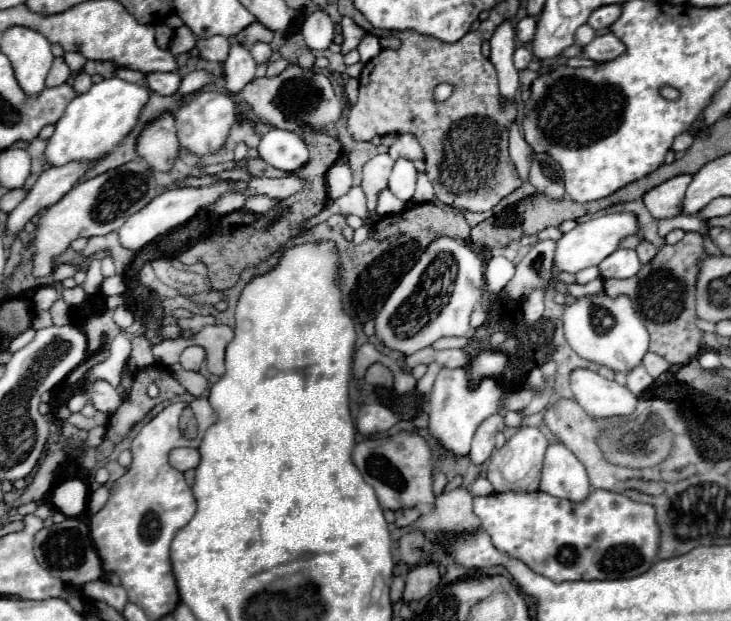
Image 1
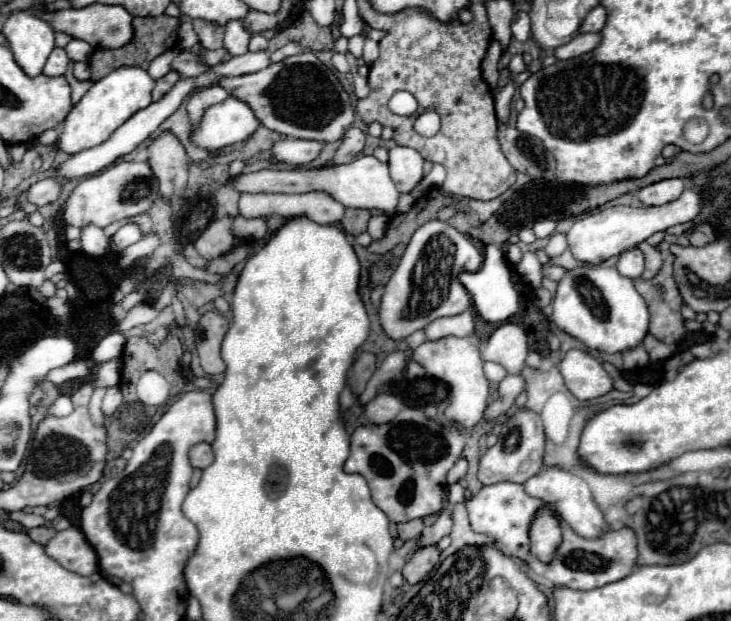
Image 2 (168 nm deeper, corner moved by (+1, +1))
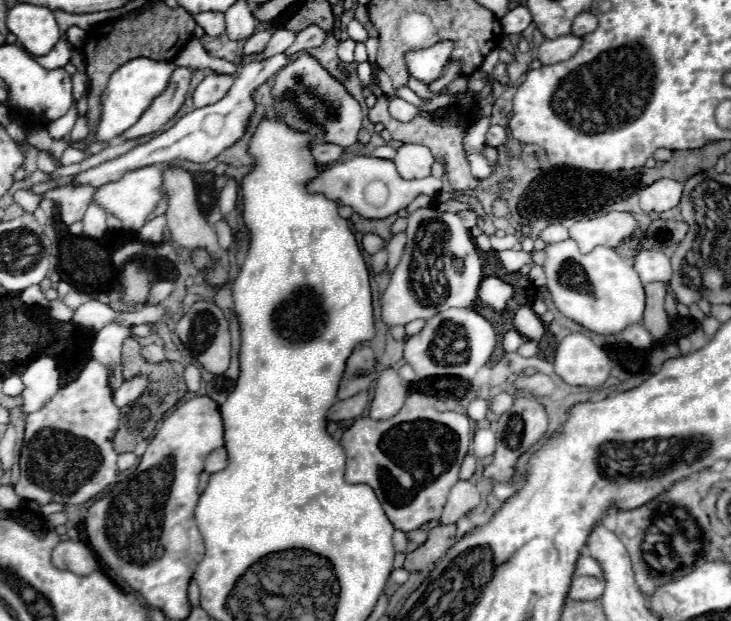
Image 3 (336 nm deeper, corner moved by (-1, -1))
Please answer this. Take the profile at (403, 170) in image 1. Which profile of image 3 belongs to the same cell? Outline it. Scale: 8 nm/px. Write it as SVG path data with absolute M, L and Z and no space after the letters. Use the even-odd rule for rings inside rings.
M402 145L396 151L394 163L404 179L424 179L430 175L434 157L424 145Z

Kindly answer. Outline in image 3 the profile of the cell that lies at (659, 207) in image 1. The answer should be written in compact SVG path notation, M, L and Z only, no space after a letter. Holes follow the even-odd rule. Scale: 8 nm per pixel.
M660 179L640 191L640 207L644 211L668 211L680 203L684 185L672 179Z

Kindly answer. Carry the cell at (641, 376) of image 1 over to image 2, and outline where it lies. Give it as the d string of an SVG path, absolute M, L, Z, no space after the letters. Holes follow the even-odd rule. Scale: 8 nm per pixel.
M642 345L634 349L626 349L622 355L624 355L624 369L636 369L648 365L648 353Z

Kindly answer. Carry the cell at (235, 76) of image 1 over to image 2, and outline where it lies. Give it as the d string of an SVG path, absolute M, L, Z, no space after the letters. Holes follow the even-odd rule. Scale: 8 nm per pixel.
M228 21L224 25L224 47L230 55L242 55L248 51L250 33L244 29L242 21Z

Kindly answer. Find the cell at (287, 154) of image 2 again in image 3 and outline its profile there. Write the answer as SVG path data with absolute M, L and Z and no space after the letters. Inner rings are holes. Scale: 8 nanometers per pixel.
M316 143L310 147L314 161L322 167L322 165L330 165L334 161L338 161L342 157L342 147L332 145L332 143Z

